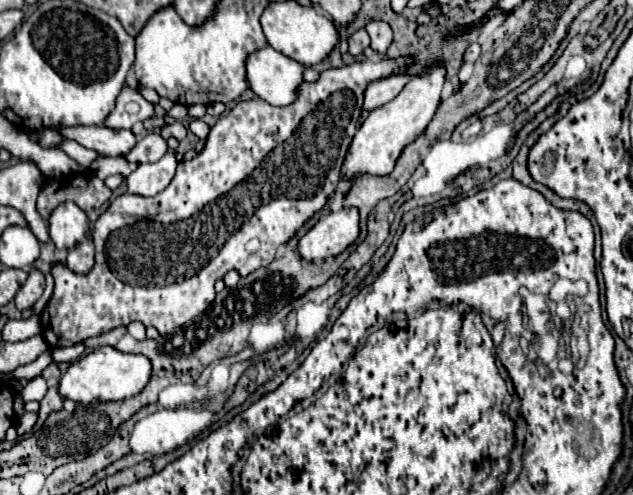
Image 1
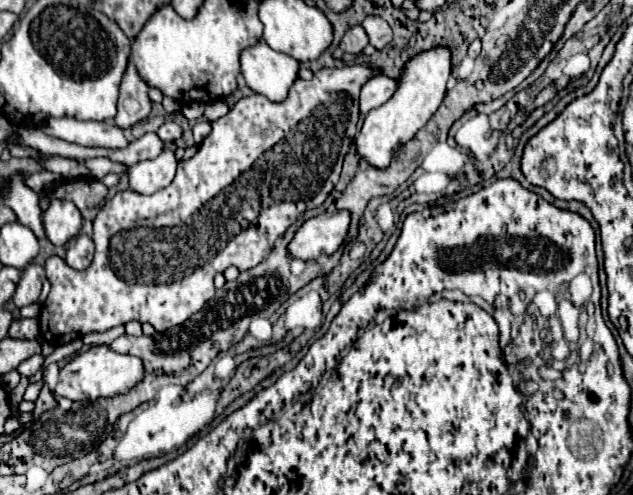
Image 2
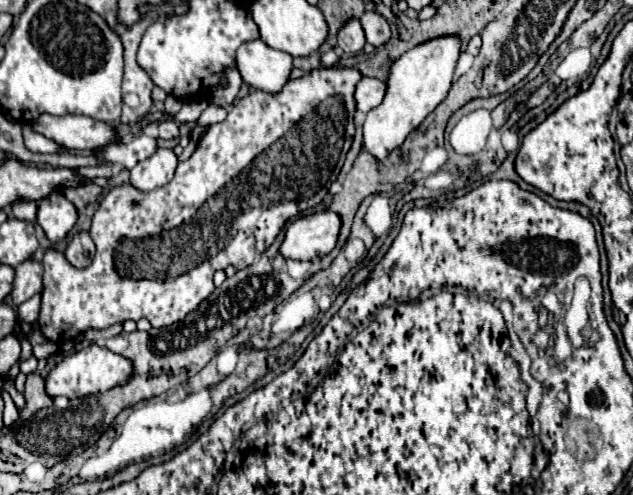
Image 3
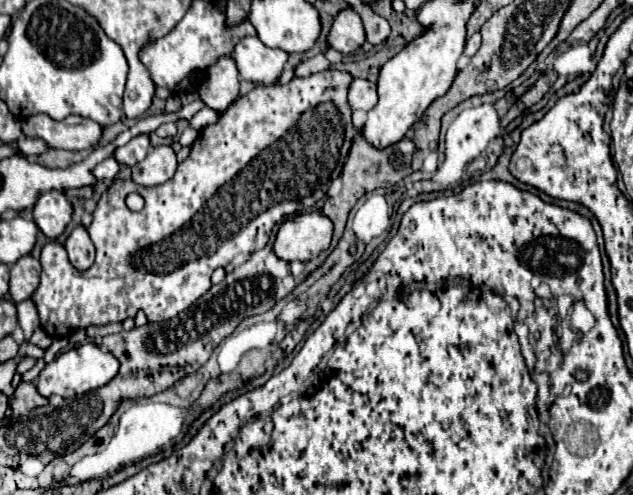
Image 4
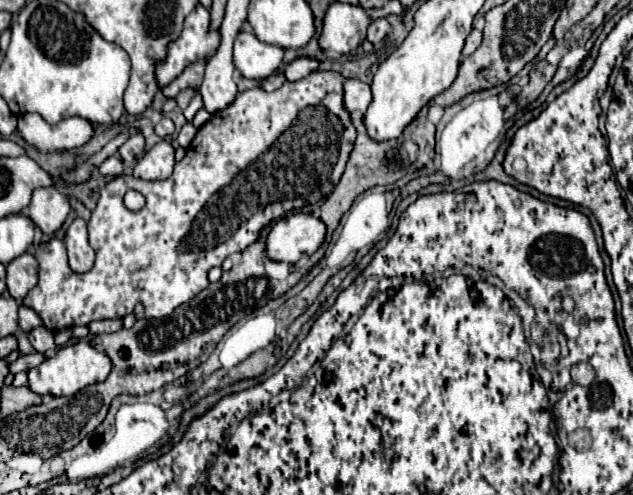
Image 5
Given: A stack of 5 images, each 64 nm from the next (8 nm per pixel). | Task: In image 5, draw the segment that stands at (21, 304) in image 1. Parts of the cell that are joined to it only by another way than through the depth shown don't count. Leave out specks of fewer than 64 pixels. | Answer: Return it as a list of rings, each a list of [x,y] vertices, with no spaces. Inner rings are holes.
[[[22,254],[6,264],[6,286],[12,298],[22,300],[38,282],[38,262],[32,254]]]

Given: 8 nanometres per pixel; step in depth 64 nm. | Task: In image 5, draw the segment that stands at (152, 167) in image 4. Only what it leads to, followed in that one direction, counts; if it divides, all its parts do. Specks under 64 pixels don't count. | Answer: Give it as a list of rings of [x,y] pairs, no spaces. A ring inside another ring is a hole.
[[[168,140],[158,142],[150,148],[134,166],[134,176],[142,180],[160,180],[168,178],[174,168],[174,148]]]

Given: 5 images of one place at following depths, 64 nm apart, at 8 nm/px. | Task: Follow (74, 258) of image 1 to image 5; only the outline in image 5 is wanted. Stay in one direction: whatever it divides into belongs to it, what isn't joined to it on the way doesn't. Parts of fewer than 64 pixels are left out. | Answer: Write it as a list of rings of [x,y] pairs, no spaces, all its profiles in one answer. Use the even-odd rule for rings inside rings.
[[[74,218],[66,230],[64,244],[68,250],[68,264],[72,272],[88,272],[94,264],[94,250],[88,244],[86,222],[82,218]]]

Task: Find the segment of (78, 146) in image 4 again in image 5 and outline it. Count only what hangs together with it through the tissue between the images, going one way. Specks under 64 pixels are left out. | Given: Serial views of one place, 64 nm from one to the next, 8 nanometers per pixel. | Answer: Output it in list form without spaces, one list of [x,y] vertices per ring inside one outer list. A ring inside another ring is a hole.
[[[38,114],[18,116],[18,134],[36,150],[50,154],[74,150],[92,138],[92,124],[84,118],[66,118],[58,124],[46,124]]]

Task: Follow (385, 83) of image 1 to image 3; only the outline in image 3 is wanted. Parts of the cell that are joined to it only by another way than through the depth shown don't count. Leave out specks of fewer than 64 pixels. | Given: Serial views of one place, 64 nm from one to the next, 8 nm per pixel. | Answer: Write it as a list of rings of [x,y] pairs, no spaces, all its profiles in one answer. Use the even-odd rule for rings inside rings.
[[[362,78],[356,84],[356,92],[354,92],[354,100],[356,100],[356,108],[362,112],[370,112],[372,108],[376,108],[384,98],[384,82],[376,80],[376,78]]]

